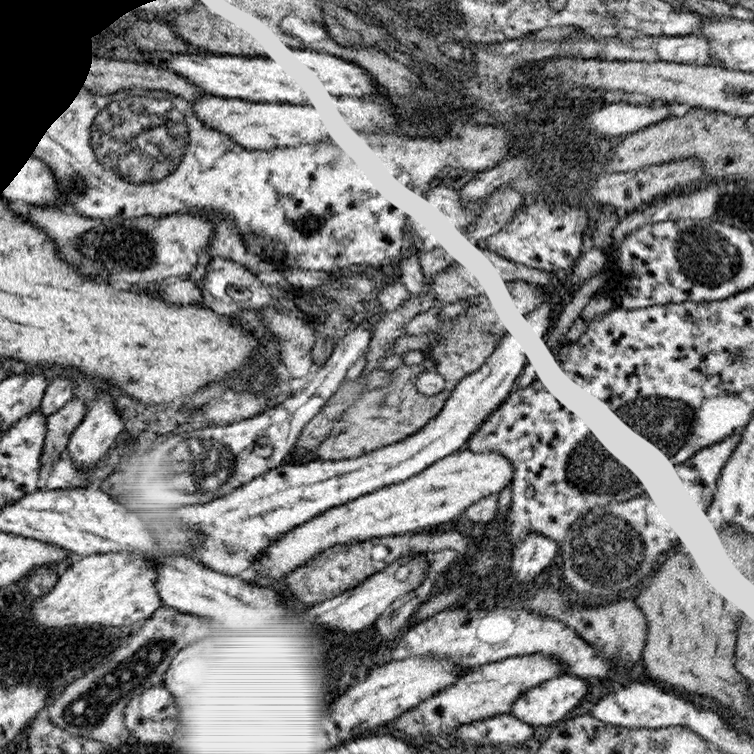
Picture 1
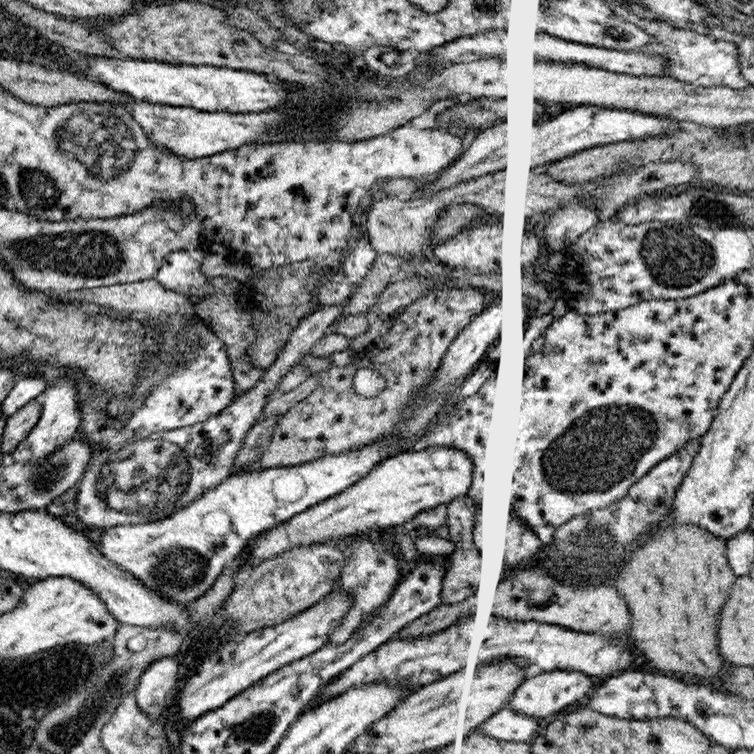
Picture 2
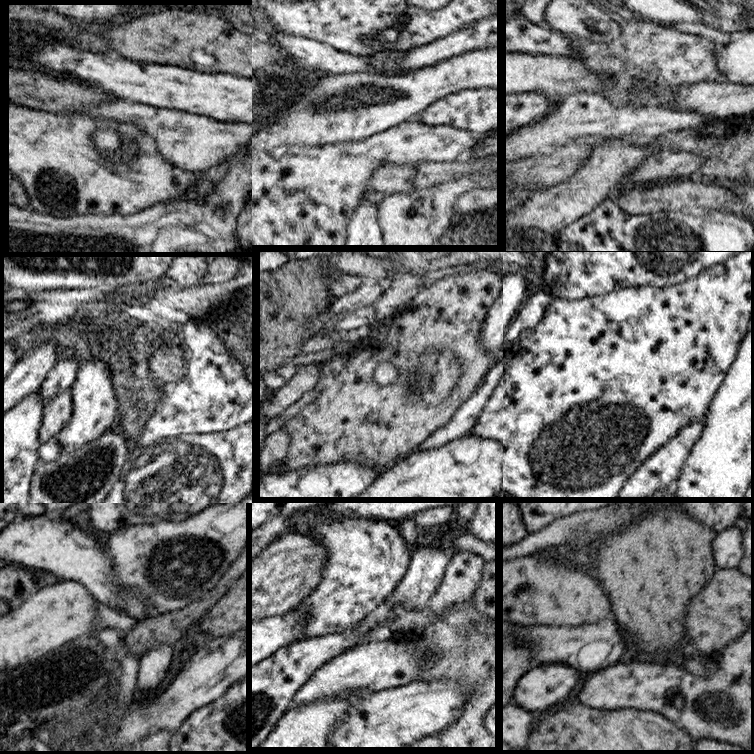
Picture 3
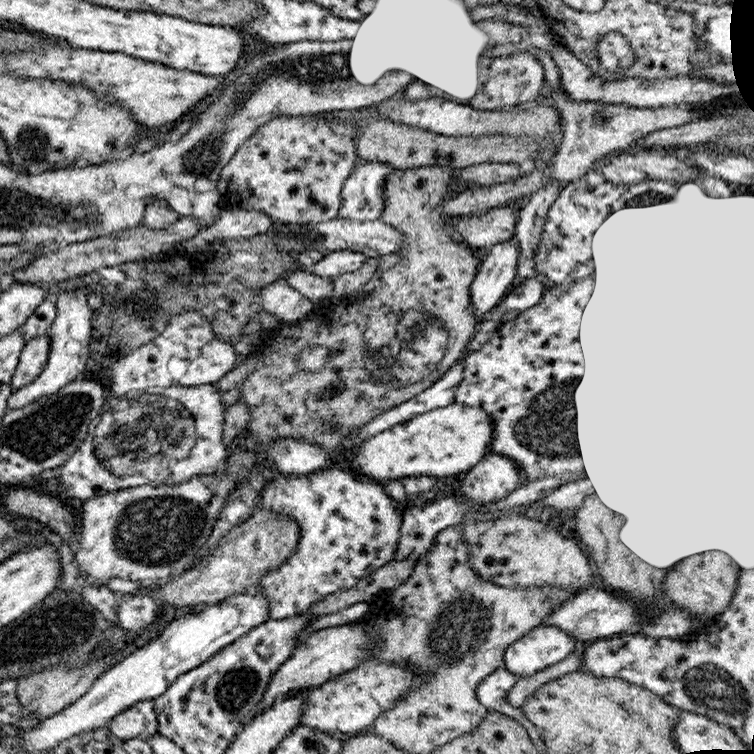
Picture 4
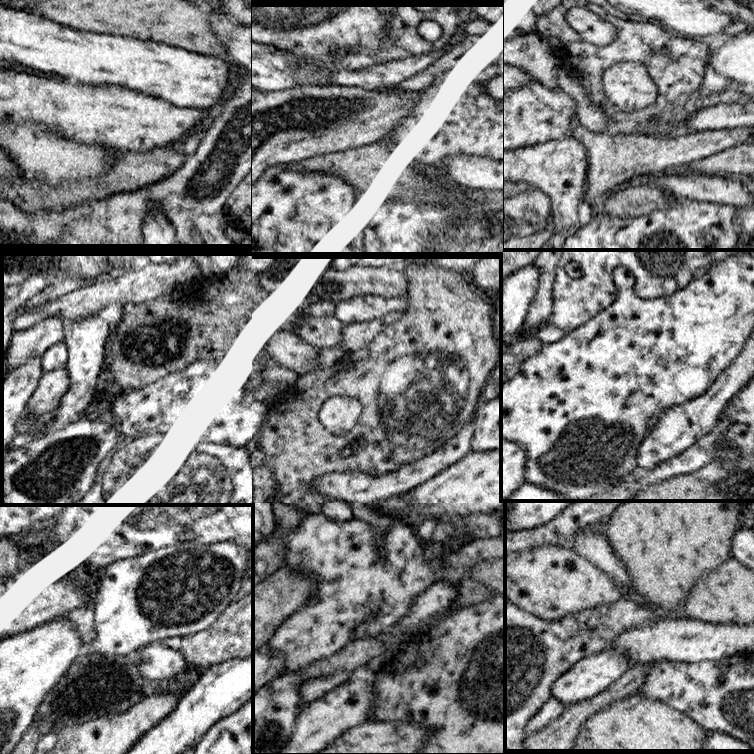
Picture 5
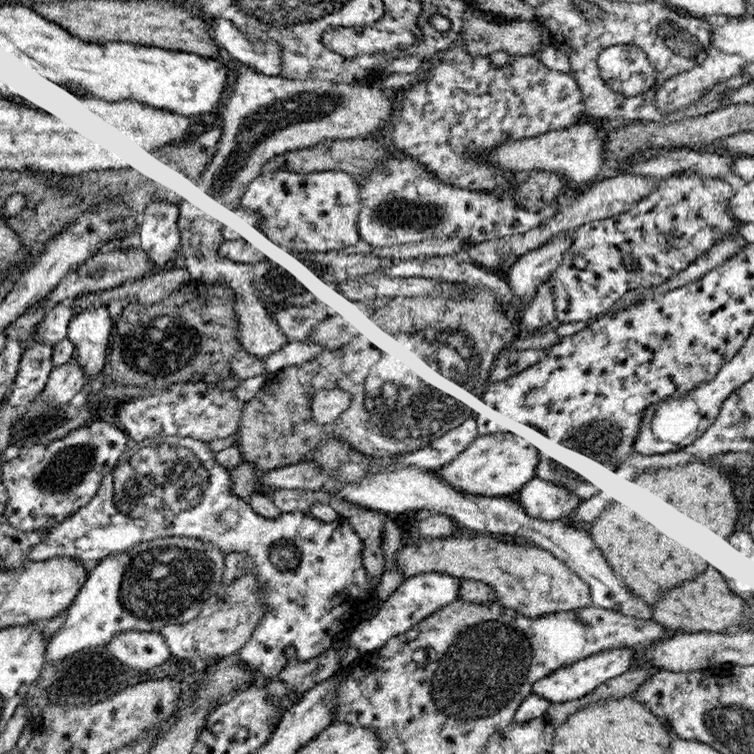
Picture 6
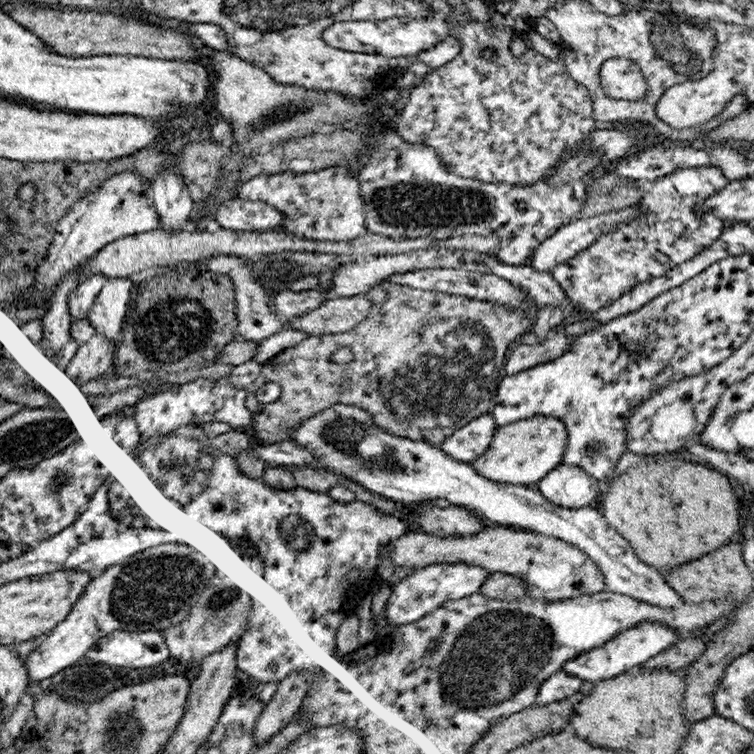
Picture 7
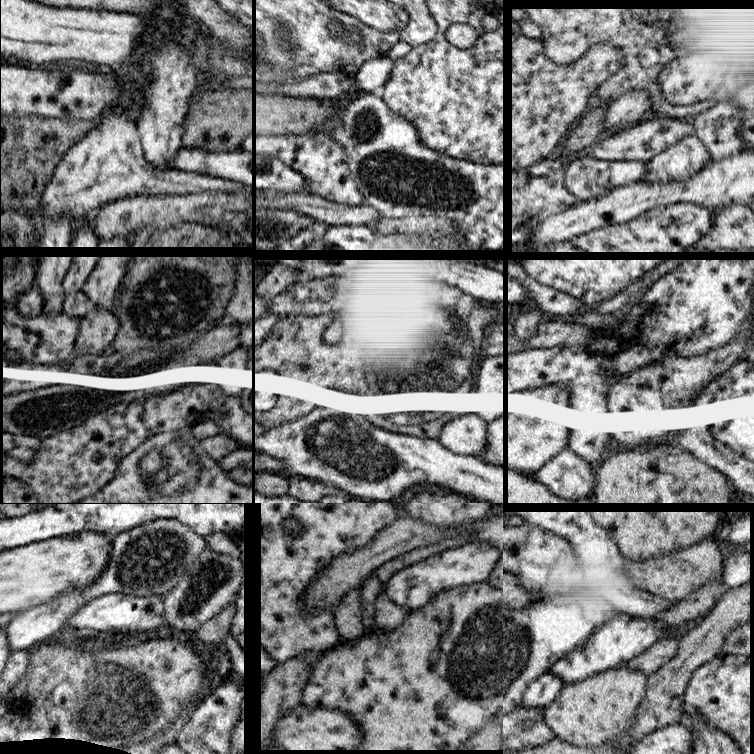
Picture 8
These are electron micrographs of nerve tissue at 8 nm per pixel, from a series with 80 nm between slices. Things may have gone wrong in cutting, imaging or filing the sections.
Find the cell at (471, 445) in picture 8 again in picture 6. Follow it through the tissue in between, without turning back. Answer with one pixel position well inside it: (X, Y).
(437, 453)

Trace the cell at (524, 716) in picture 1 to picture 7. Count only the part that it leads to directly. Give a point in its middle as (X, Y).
(631, 648)

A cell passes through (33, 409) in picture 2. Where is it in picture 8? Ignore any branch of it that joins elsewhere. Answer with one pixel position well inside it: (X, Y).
(96, 332)

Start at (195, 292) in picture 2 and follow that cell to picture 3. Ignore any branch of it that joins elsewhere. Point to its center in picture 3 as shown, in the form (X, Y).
(187, 271)

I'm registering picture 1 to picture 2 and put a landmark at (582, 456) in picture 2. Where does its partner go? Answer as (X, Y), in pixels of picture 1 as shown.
(603, 460)

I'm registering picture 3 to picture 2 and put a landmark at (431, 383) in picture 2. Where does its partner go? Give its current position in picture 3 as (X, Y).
(453, 372)

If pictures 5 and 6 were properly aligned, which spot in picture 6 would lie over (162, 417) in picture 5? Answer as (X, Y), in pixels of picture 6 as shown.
(165, 425)

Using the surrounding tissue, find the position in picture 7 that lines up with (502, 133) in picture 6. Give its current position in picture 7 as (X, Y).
(517, 131)

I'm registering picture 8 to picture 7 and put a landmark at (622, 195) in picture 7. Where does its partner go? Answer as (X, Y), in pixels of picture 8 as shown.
(610, 183)

